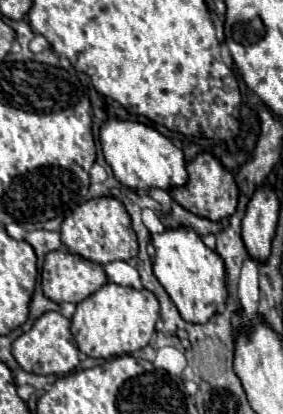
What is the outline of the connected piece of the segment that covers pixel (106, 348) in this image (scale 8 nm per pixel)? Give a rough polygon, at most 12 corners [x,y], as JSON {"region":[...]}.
{"region":[[105,284],[77,304],[83,354],[113,358],[145,348],[159,302],[149,290]]}

